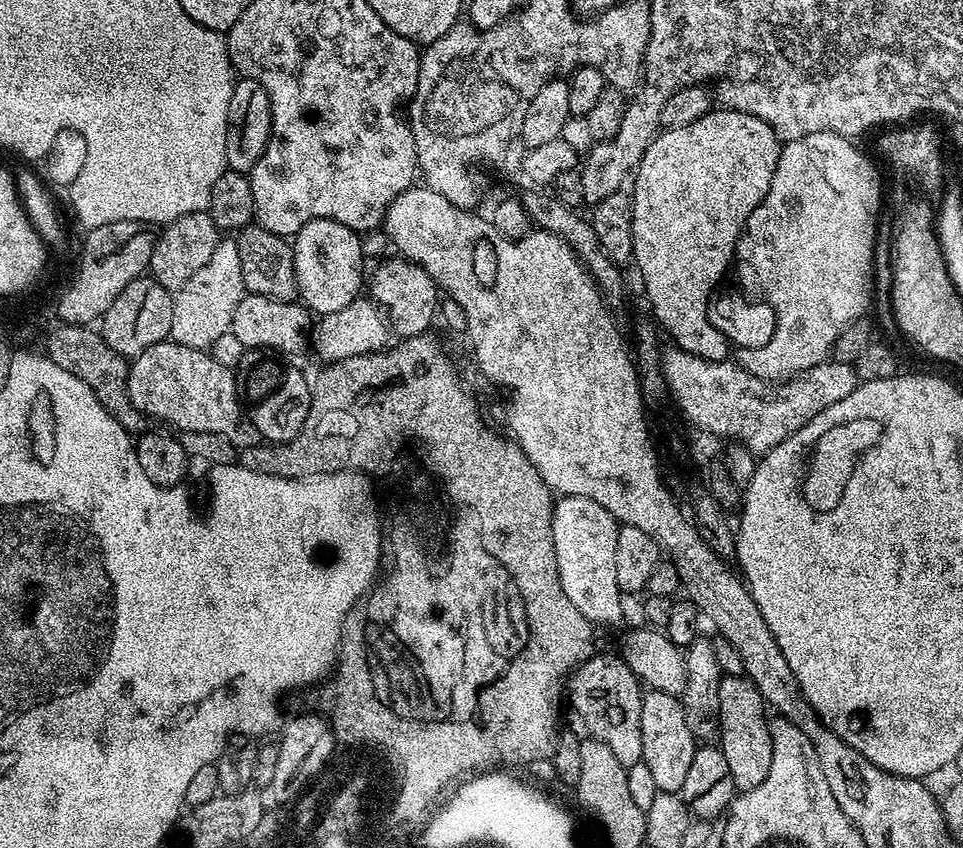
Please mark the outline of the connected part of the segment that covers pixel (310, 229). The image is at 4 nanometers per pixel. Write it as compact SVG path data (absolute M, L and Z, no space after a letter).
M311 220L297 232L292 244L292 253L296 266L296 285L301 301L313 313L320 316L329 316L354 302L361 295L360 287L365 287L366 272L364 276L364 248L360 245L361 237L351 228L342 226L336 220Z

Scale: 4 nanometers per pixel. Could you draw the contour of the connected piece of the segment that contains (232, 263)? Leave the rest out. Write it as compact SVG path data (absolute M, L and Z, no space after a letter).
M221 239L210 262L173 295L174 322L170 339L182 346L211 349L212 343L231 329L234 310L238 310L238 302L242 302L245 294L244 259L239 243L235 239Z

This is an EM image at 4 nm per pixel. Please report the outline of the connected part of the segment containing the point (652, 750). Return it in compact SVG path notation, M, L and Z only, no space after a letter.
M651 690L643 693L642 702L642 760L651 771L657 792L683 793L686 773L698 747L696 736L686 726L686 714L679 696Z

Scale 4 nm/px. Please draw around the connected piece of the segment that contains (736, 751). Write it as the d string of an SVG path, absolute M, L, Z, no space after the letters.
M725 675L718 686L718 702L720 703L718 746L724 752L726 766L730 766L730 778L734 782L737 793L749 792L766 778L772 761L772 729L769 717L764 717L764 712L766 713L764 699L760 697L760 692L752 685L747 676Z

